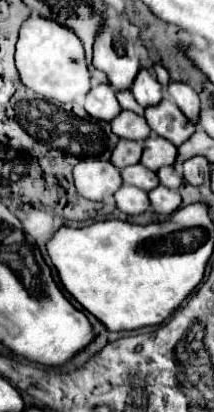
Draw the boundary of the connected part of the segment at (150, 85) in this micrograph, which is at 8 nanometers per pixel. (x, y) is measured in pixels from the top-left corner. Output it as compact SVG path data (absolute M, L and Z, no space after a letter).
M141 68L141 72L137 74L137 78L133 82L133 96L137 98L137 102L143 108L147 108L147 106L153 106L153 104L161 102L163 88L161 88L157 78L149 70Z

